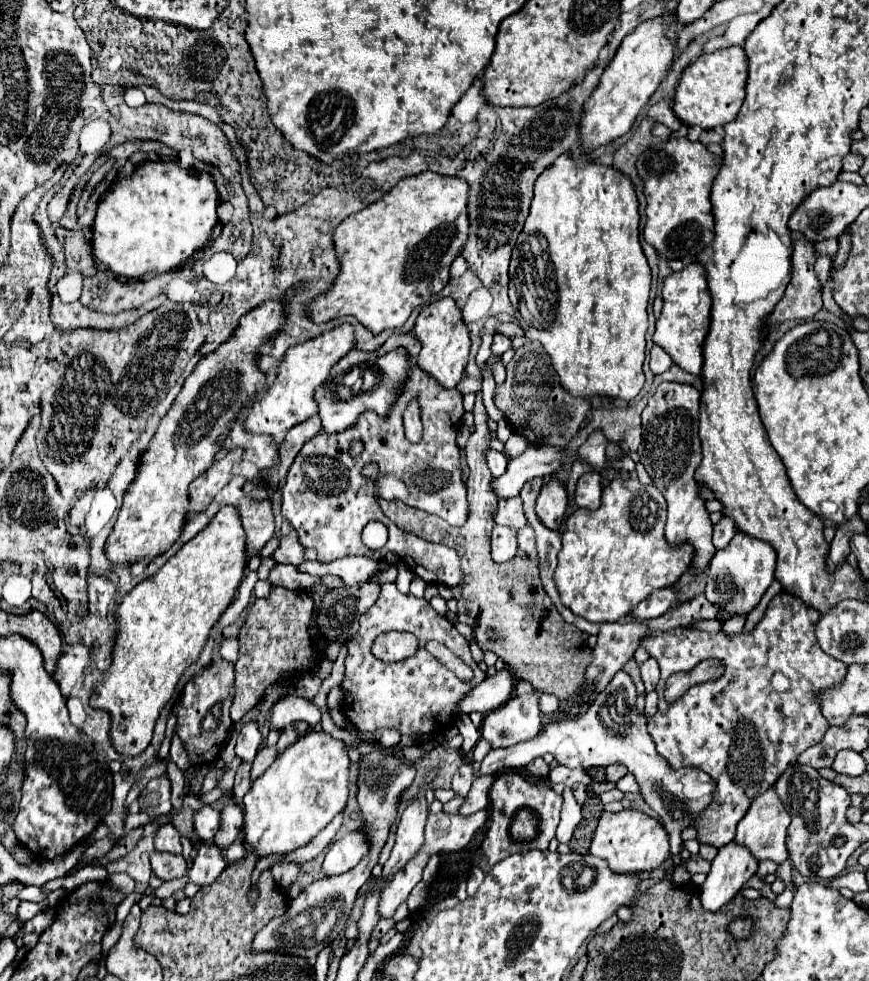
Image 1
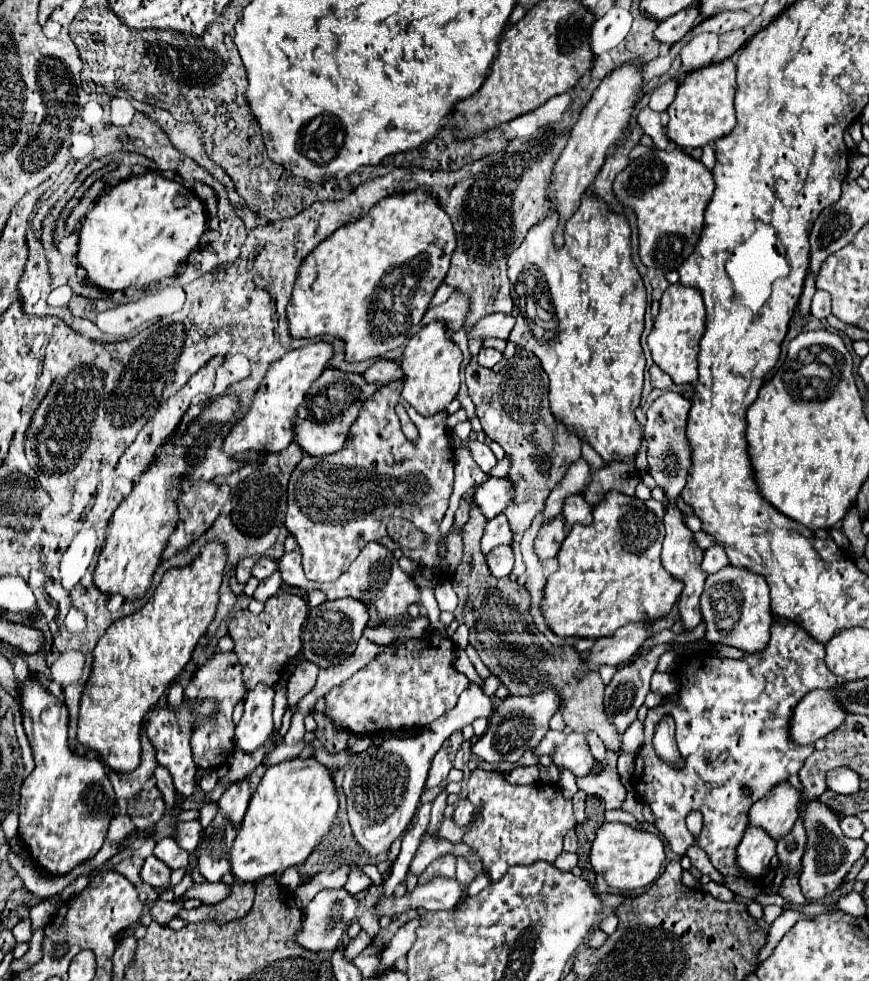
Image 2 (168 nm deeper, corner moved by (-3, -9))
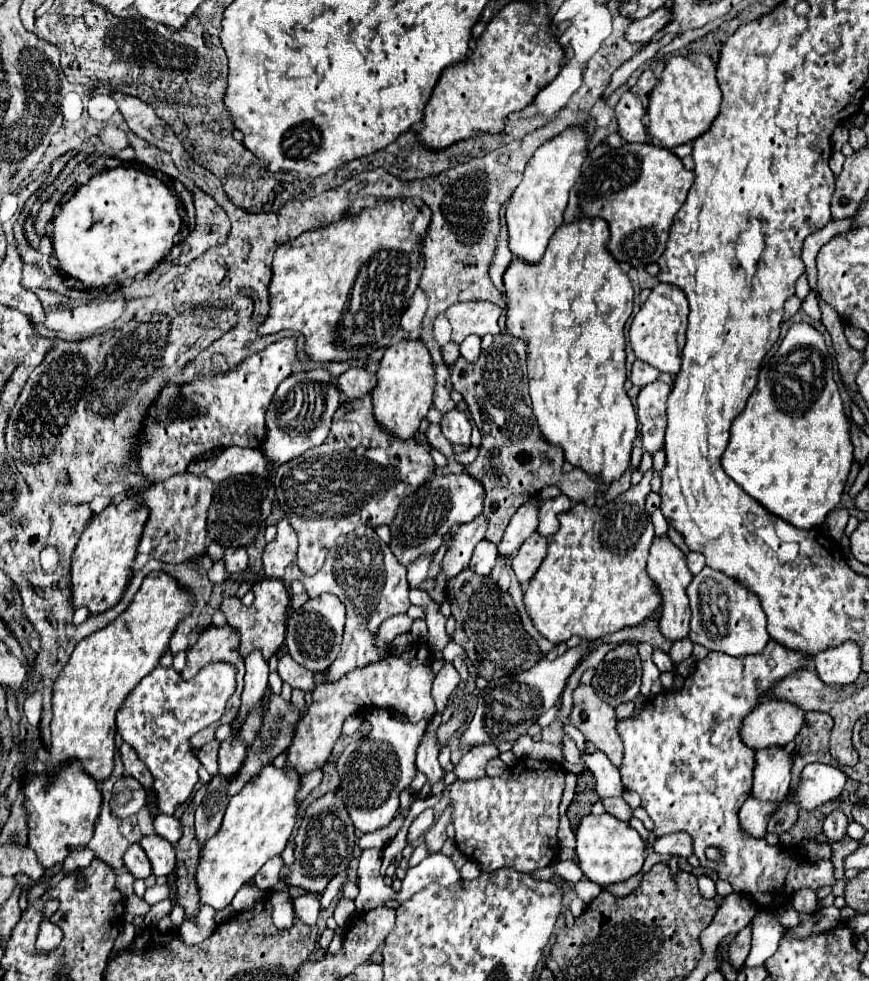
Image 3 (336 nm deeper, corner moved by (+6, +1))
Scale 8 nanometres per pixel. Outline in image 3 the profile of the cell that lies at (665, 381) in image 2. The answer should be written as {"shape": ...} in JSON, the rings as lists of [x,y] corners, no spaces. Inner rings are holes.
{"shape":[[[636,360],[634,364],[632,364],[632,376],[630,376],[630,380],[632,380],[632,384],[636,384],[636,386],[646,386],[646,384],[652,384],[652,382],[656,382],[658,380],[658,370],[656,368],[652,368],[650,364],[646,364],[646,362],[642,362],[642,360]]]}

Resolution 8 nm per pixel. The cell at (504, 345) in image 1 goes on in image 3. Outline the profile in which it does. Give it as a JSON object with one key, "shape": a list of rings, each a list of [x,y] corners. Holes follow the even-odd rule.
{"shape":[[[470,336],[460,344],[460,356],[464,356],[468,362],[478,360],[480,356],[480,338],[478,336]]]}

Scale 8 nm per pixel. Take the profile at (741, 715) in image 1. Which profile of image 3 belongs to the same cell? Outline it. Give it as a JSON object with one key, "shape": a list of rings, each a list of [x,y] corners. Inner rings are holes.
{"shape":[[[770,640],[770,642],[766,644],[764,652],[762,652],[762,654],[756,654],[756,656],[736,656],[736,658],[734,658],[734,656],[728,656],[728,654],[724,654],[724,652],[710,652],[704,660],[696,662],[694,672],[688,676],[686,684],[684,684],[680,690],[670,692],[670,694],[664,694],[664,696],[656,696],[654,700],[650,700],[650,702],[644,706],[644,710],[642,710],[642,714],[640,714],[638,718],[634,718],[634,720],[632,720],[632,718],[622,720],[622,722],[618,722],[618,726],[616,726],[616,728],[618,728],[618,734],[620,734],[622,742],[624,742],[624,758],[622,758],[622,766],[620,766],[622,784],[624,784],[626,790],[634,790],[634,792],[638,792],[638,794],[642,796],[642,808],[644,808],[644,810],[648,812],[648,816],[654,820],[654,830],[652,830],[652,832],[654,832],[658,838],[676,832],[688,832],[688,834],[694,838],[694,854],[700,858],[700,866],[710,868],[710,870],[716,870],[718,876],[720,876],[722,880],[728,880],[728,882],[732,884],[734,892],[748,894],[748,896],[752,896],[752,898],[756,900],[758,906],[770,908],[770,910],[776,908],[776,906],[780,906],[780,904],[784,904],[784,902],[790,898],[790,894],[794,894],[794,892],[796,892],[798,888],[802,888],[802,886],[808,886],[808,888],[812,888],[812,890],[818,890],[820,886],[832,886],[832,884],[836,882],[836,880],[834,880],[834,868],[832,868],[832,862],[830,862],[830,860],[806,862],[806,860],[800,860],[798,856],[794,856],[794,852],[790,852],[788,848],[782,850],[782,846],[768,846],[766,840],[746,838],[746,836],[742,836],[740,830],[738,830],[738,810],[740,810],[740,806],[746,802],[746,798],[750,796],[752,772],[754,772],[754,762],[756,762],[756,758],[754,758],[754,752],[756,752],[756,750],[750,748],[750,746],[746,746],[746,744],[742,742],[742,738],[740,738],[740,726],[742,726],[744,718],[758,706],[758,702],[766,696],[768,690],[772,690],[772,686],[774,686],[778,680],[782,680],[782,678],[786,678],[788,674],[794,674],[794,672],[798,672],[798,670],[804,670],[806,664],[810,662],[810,658],[812,658],[810,654],[798,652],[798,650],[788,650],[788,648],[784,648],[782,644],[778,644],[778,642],[774,642],[774,640]],[[722,724],[726,724],[726,732],[720,730],[718,734],[714,734],[716,728],[722,726]],[[708,846],[720,846],[720,850],[722,850],[722,860],[718,860],[718,862],[708,860],[708,858],[704,856],[704,850],[706,850]]]}

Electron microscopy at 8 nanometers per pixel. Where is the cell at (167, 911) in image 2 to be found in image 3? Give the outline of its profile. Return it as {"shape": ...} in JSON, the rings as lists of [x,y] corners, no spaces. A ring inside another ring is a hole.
{"shape":[[[132,896],[126,904],[126,920],[132,922],[136,916],[146,916],[150,912],[150,904],[144,898]]]}

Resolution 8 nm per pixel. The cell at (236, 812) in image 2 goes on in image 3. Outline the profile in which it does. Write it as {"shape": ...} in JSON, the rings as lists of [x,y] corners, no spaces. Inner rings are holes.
{"shape":[[[228,738],[220,744],[220,756],[218,756],[218,774],[224,778],[236,778],[242,770],[242,764],[246,760],[246,746],[236,738]]]}

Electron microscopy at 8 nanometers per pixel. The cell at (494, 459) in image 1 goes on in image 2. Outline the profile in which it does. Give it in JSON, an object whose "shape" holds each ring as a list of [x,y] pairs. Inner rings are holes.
{"shape":[[[469,440],[465,446],[467,446],[469,454],[473,456],[473,460],[477,462],[477,466],[479,466],[483,472],[489,472],[489,470],[497,464],[497,458],[493,456],[493,452],[491,452],[491,448],[489,448],[487,444],[477,442],[477,440]]]}

